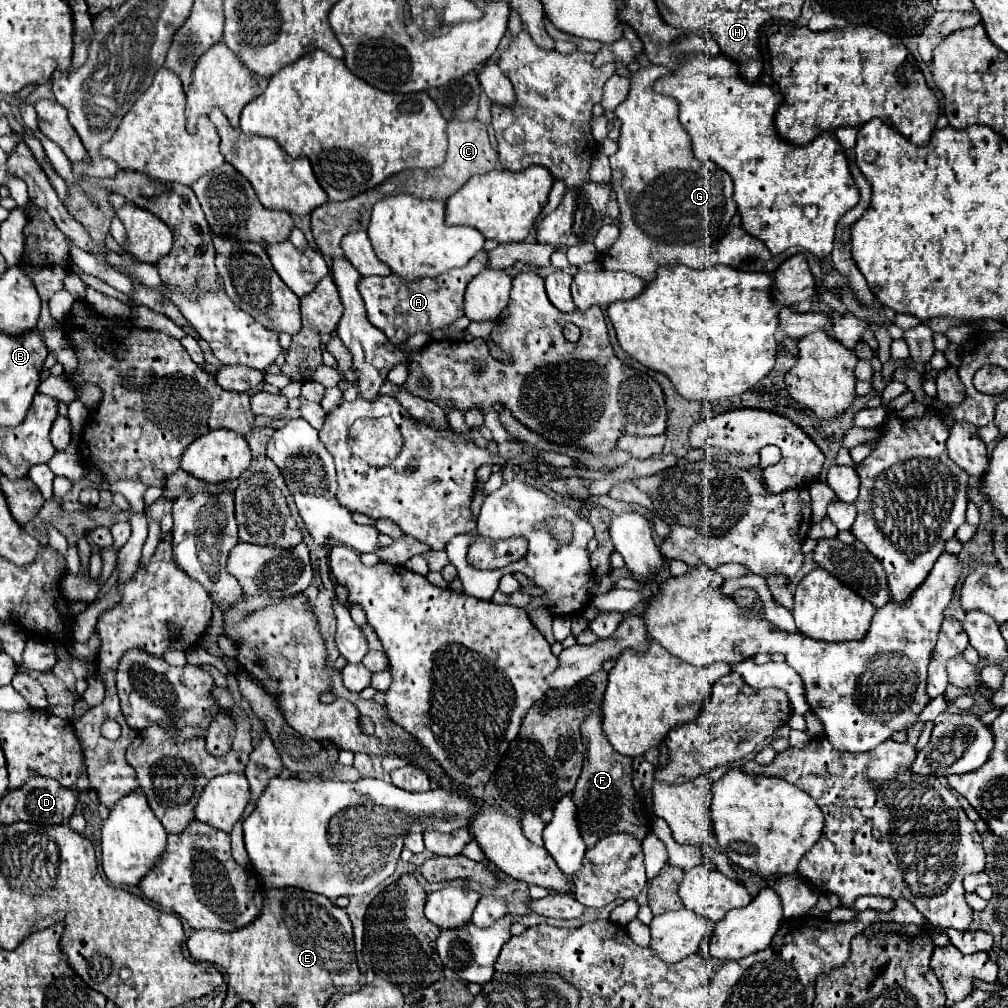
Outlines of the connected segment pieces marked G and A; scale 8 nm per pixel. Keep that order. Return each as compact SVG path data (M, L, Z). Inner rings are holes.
M650 63L640 67L630 75L630 93L626 101L614 109L614 115L622 121L622 129L618 151L610 155L610 187L620 205L620 237L606 253L602 253L602 263L606 271L628 271L646 283L654 279L656 269L662 265L686 265L692 269L702 269L708 249L726 235L730 219L738 211L732 199L732 177L716 163L700 161L694 155L690 137L678 121L678 103L654 89L656 81L666 75L670 75L670 69L664 65Z
M482 249L472 261L462 269L450 269L438 277L422 277L416 281L406 281L404 277L392 273L388 277L362 277L360 281L360 295L366 305L368 321L376 325L386 337L400 345L410 335L424 331L432 333L436 329L442 329L448 333L448 339L464 339L464 331L452 329L454 321L464 315L464 291L466 285L484 269L488 267L488 251Z

